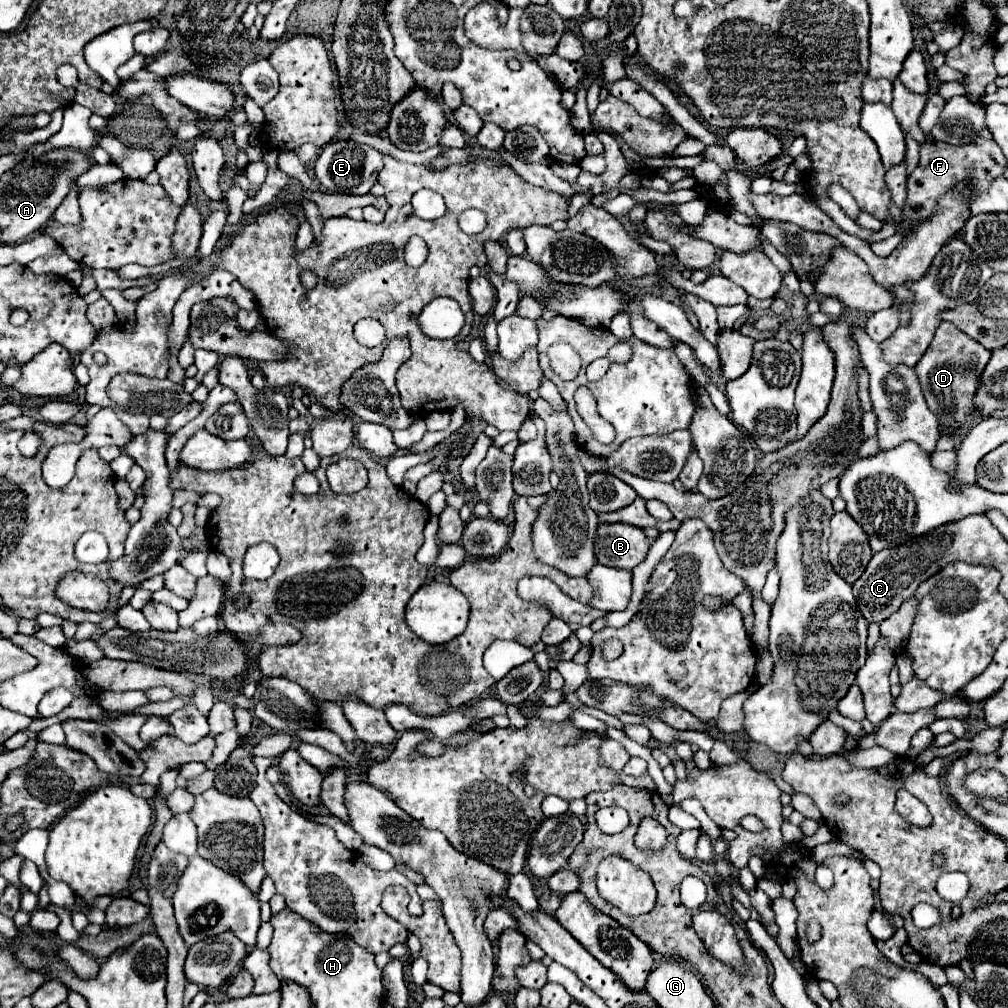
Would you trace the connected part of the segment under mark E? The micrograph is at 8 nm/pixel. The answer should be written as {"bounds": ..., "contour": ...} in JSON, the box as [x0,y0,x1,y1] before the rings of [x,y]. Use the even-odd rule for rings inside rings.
{"bounds":[315,141,383,195],"contour":[[[335,141],[329,143],[317,163],[315,163],[315,177],[325,187],[327,193],[343,193],[343,195],[367,195],[373,183],[377,181],[377,173],[383,167],[383,157],[377,149],[357,143],[357,141]]]}

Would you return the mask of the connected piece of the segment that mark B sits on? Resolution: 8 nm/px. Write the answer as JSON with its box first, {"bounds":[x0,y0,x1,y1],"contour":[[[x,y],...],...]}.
{"bounds":[595,523,649,569],"contour":[[[613,523],[613,525],[599,525],[597,529],[595,557],[599,563],[607,567],[633,569],[647,557],[647,551],[649,551],[649,539],[639,527]]]}

